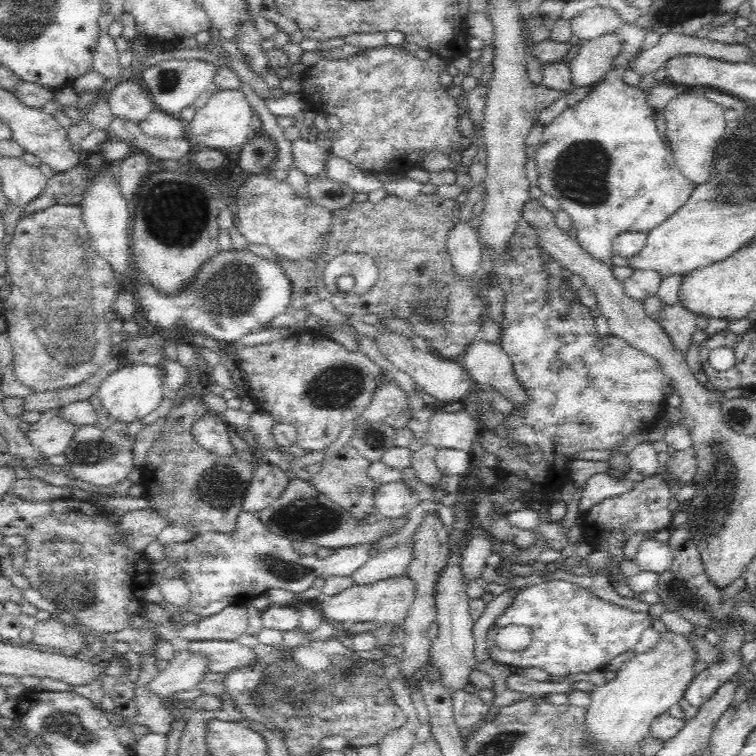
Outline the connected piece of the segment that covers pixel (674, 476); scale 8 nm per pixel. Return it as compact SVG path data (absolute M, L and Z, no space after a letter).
M692 447L677 450L669 459L658 467L658 476L666 486L672 488L672 482L681 486L692 482L697 469L697 462Z

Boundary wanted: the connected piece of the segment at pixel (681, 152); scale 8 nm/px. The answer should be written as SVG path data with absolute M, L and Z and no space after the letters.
M698 92L672 100L663 110L668 125L666 135L670 141L672 157L680 172L690 180L692 185L708 183L713 174L716 147L727 127L724 111L725 109L719 104L704 98L704 95Z

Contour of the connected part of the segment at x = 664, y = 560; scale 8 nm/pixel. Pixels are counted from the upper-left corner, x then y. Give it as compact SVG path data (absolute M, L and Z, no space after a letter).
M654 537L646 538L636 546L634 561L640 570L662 572L669 567L672 555L667 543L656 540Z

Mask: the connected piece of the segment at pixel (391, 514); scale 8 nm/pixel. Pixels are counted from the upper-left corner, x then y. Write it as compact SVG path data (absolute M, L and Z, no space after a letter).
M406 481L391 482L380 486L376 496L376 507L383 518L396 519L405 516L416 506L416 495L412 485Z

